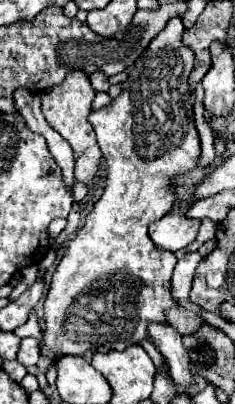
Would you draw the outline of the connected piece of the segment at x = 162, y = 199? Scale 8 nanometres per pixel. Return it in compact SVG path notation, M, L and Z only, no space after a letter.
M174 17L158 37L154 37L142 57L128 69L128 79L122 91L106 107L92 111L92 123L102 155L108 163L106 187L94 209L88 213L84 227L68 243L56 271L52 273L50 291L44 301L44 345L42 355L56 361L64 355L84 355L88 349L116 349L122 351L130 345L148 339L148 323L164 323L164 311L174 307L170 295L170 277L176 265L176 255L162 251L148 237L148 225L164 217L174 201L174 179L194 169L200 157L200 137L194 127L194 111L190 103L188 73L194 67L192 51L182 45L184 25Z

